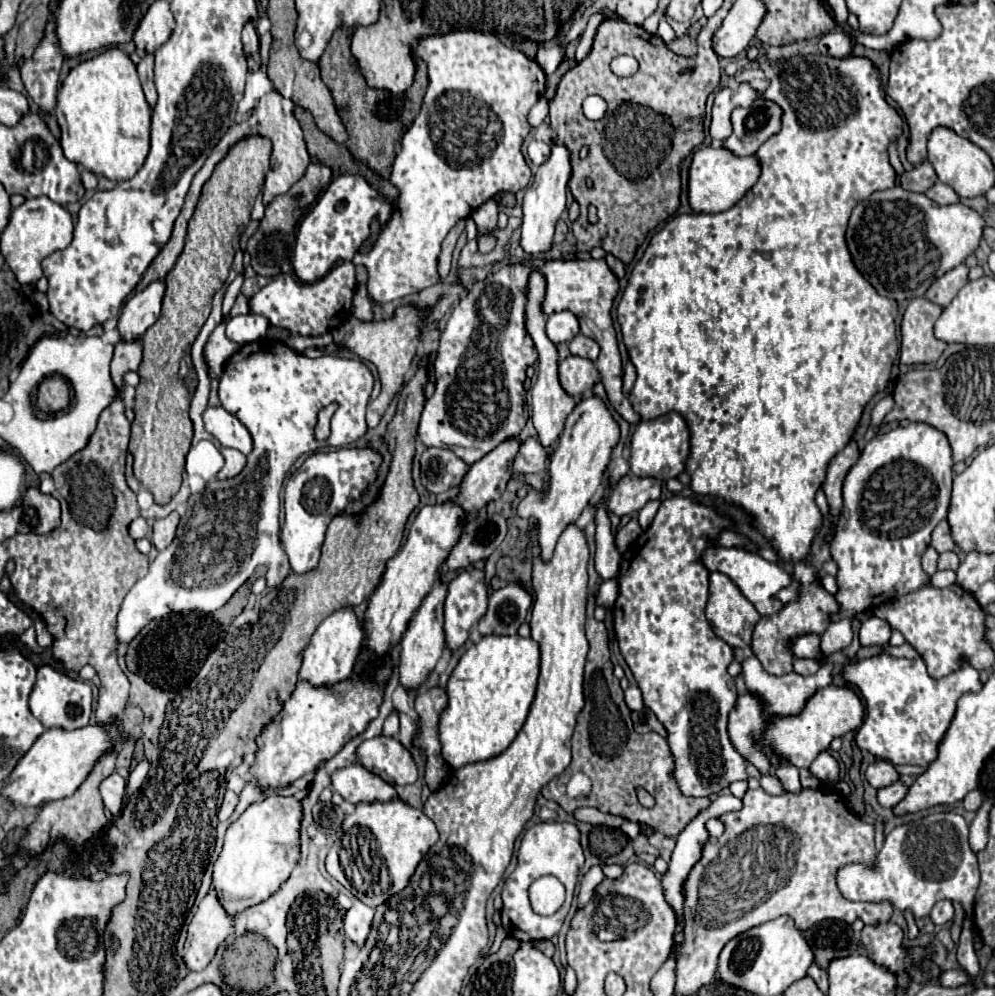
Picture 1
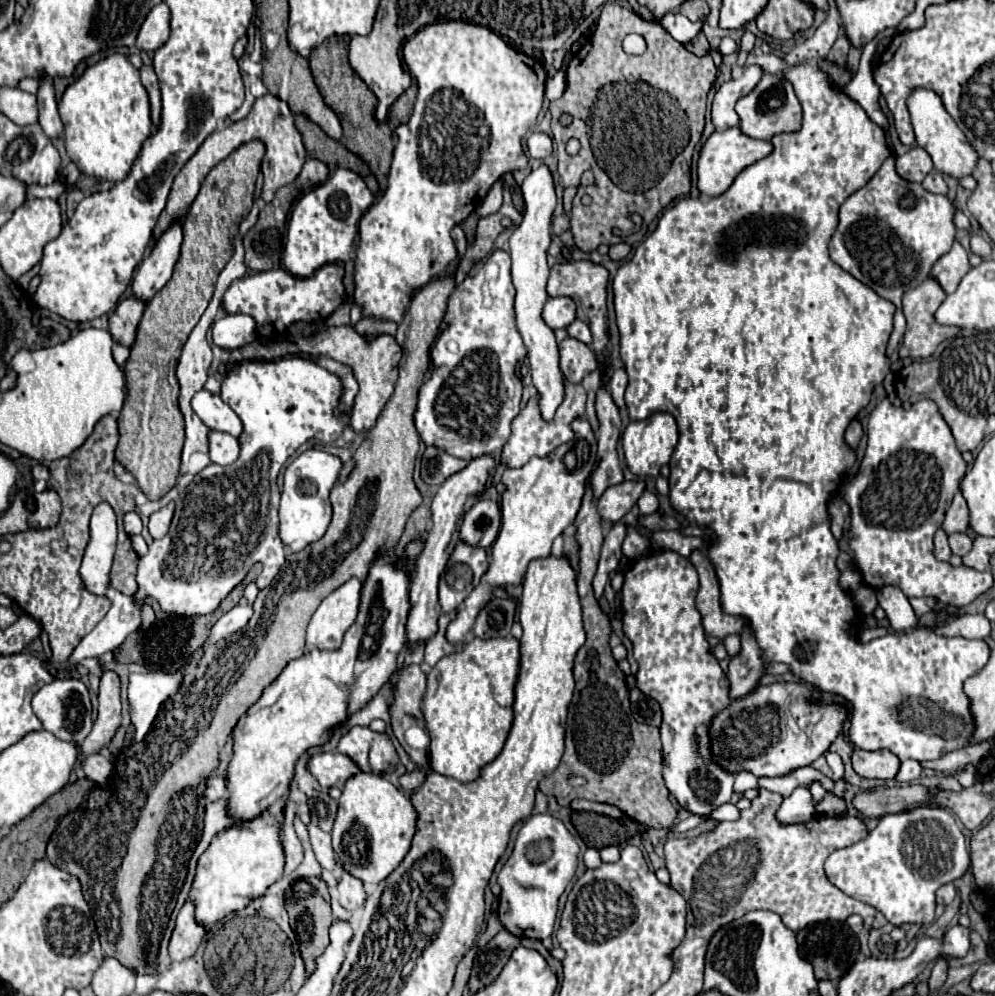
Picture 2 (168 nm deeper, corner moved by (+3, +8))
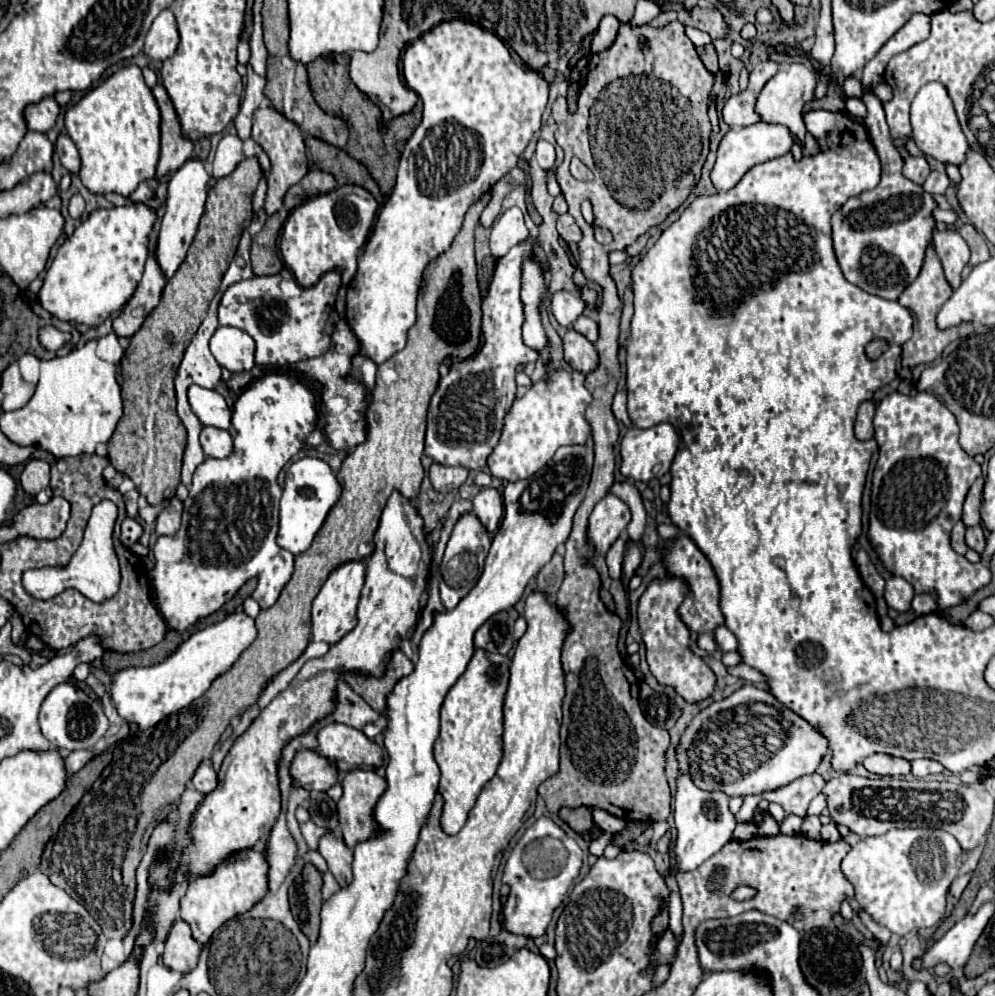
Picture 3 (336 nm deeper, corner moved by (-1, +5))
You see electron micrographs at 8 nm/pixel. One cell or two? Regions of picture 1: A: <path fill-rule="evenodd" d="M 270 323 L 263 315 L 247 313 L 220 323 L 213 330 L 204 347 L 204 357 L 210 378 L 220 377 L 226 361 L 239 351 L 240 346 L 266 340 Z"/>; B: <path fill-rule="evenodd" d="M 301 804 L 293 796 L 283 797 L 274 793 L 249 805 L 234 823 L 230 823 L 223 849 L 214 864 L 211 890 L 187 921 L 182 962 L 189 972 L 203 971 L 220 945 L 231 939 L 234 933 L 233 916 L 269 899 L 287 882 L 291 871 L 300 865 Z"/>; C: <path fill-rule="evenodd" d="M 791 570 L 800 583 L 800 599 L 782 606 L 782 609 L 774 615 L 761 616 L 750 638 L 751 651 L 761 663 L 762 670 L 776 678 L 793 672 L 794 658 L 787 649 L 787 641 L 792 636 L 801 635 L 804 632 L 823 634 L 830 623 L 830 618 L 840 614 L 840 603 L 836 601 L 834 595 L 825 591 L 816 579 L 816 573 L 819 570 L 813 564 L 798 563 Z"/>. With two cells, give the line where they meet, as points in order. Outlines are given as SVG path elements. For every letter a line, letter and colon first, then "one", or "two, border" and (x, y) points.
A: two, border (226, 322), (224, 334), (239, 346)
B: two, border (211, 889), (222, 908), (232, 917)
C: one

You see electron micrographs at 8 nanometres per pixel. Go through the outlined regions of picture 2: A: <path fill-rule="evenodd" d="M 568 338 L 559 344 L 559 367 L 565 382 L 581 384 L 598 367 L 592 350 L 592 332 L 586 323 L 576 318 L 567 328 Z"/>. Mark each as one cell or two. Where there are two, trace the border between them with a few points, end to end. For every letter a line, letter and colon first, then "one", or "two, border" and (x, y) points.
A: two, border (569, 336), (580, 340), (591, 347)

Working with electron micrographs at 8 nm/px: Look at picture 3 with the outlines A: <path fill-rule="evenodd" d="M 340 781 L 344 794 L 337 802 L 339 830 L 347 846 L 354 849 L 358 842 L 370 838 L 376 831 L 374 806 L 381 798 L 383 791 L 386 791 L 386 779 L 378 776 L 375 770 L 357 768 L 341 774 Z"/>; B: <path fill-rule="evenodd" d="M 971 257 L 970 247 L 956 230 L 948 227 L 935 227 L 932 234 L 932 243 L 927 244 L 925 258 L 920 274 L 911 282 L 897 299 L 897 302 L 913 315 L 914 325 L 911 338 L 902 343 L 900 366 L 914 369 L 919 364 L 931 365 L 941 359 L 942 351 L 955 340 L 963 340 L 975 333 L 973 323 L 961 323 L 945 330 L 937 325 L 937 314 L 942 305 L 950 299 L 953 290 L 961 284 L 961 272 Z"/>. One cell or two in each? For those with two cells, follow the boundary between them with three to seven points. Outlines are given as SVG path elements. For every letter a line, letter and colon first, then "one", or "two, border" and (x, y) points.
A: one
B: two, border (932, 242), (935, 254), (941, 263), (945, 280), (953, 289)

